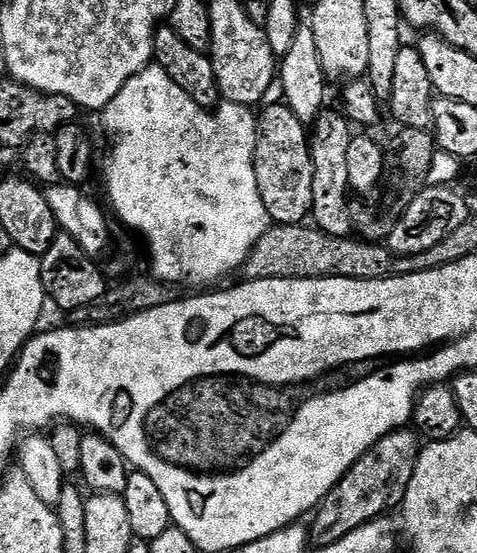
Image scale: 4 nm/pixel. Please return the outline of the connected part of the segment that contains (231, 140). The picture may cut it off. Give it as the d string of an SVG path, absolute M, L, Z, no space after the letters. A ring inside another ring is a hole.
M152 64L137 72L137 76L125 80L125 88L121 88L121 92L117 92L113 100L109 100L109 104L101 112L101 118L107 121L107 126L113 133L119 134L119 139L116 140L115 147L107 158L107 194L111 197L111 206L115 209L116 216L125 225L139 230L140 236L147 241L147 250L151 253L150 273L167 285L180 288L186 286L211 288L219 284L214 282L229 277L234 270L236 273L249 256L251 249L261 240L261 236L265 236L265 232L272 225L269 212L265 210L265 204L262 203L261 193L258 192L257 173L254 171L254 150L259 126L256 111L250 106L223 100L212 112L208 107L199 106L197 100L185 96L185 92L181 92L181 88L177 88L177 84L169 80L169 72L165 72L165 68Z

